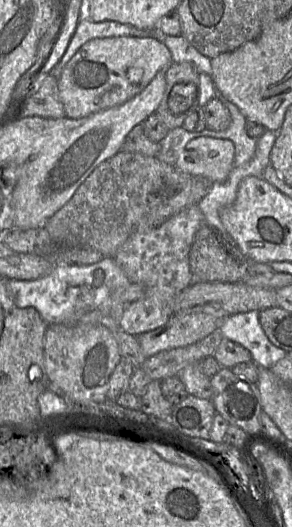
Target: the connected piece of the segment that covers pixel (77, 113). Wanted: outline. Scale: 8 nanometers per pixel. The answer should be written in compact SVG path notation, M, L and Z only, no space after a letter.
M119 36L87 41L66 63L57 78L58 94L66 117L83 118L125 103L172 62L170 50L157 38Z

